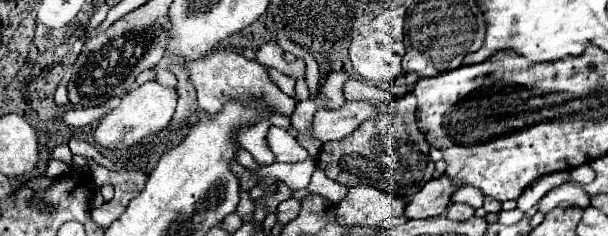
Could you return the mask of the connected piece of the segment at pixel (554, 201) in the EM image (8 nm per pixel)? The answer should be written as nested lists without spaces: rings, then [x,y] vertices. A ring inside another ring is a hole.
[[[568,180],[568,182],[564,182],[564,184],[560,184],[560,186],[556,186],[544,194],[544,198],[538,202],[538,212],[548,214],[554,208],[558,208],[562,202],[572,202],[578,208],[588,208],[590,196],[584,192],[580,182]]]

